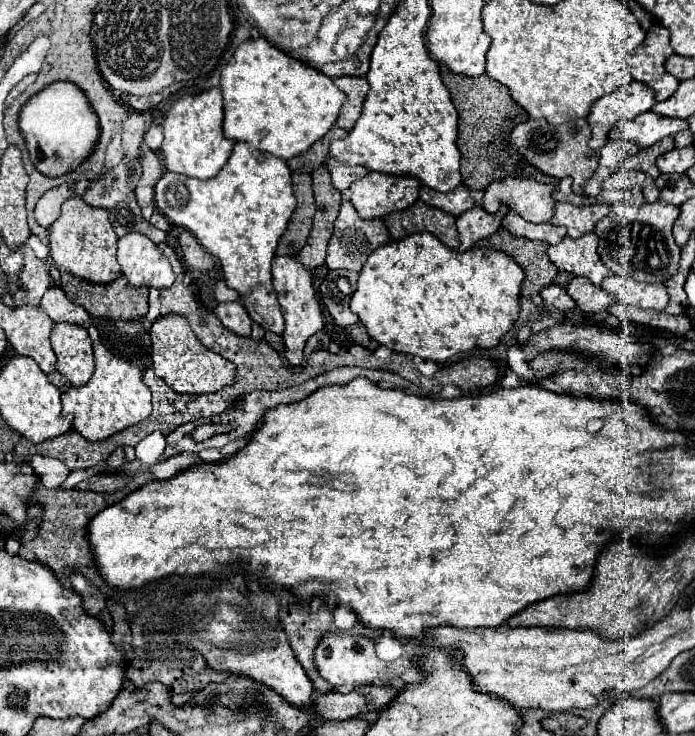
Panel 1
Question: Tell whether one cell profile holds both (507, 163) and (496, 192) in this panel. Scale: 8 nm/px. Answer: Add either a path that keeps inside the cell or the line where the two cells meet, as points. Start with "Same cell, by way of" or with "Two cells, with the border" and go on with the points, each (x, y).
Two cells, with the border (484, 191), (492, 182), (511, 177), (538, 179), (540, 182), (553, 184), (556, 187)

